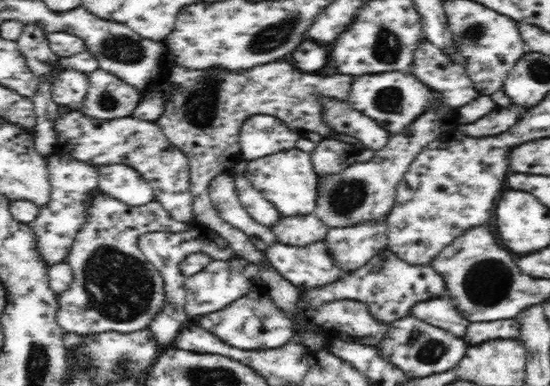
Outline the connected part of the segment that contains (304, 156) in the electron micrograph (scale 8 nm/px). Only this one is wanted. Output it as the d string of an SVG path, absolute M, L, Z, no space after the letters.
M298 148L287 149L247 161L245 175L252 182L252 186L264 194L265 200L269 201L281 215L297 217L297 215L314 213L318 175L315 173L309 152Z

